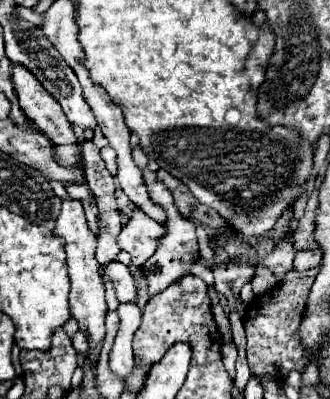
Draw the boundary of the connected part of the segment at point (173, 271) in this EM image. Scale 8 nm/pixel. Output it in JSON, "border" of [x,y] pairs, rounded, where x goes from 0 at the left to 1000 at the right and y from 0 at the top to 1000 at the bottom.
{"border":[[[448,419],[436,424],[436,454],[442,454],[442,464],[448,464],[455,499],[461,499],[467,509],[491,514],[497,529],[503,529],[503,539],[509,539],[509,554],[503,554],[503,589],[479,604],[473,634],[430,664],[430,679],[436,679],[442,699],[448,699],[448,734],[455,734],[455,744],[467,744],[473,734],[497,729],[509,714],[533,709],[552,689],[570,689],[576,669],[600,654],[600,599],[594,599],[594,569],[588,569],[588,559],[570,554],[570,549],[558,549],[558,544],[539,534],[539,524],[533,524],[533,514],[527,514],[527,504],[521,504],[521,484],[509,479],[503,464],[485,464],[485,459],[479,459],[473,434],[461,434]]]}

